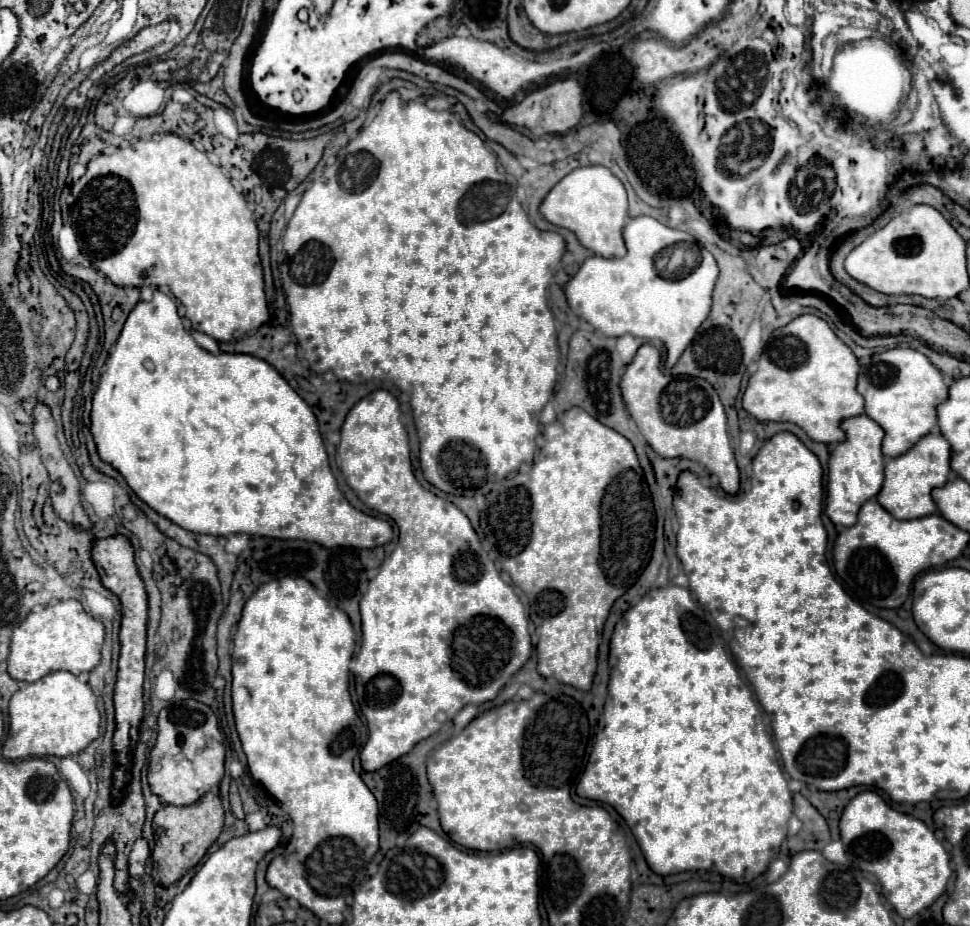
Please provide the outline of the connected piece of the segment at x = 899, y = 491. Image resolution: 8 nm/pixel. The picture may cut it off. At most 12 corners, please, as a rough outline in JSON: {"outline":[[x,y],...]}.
{"outline":[[923,436],[885,462],[877,502],[897,520],[933,514],[949,442]]}

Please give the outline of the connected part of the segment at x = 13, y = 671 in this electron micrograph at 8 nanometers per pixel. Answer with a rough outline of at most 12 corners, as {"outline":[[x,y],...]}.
{"outline":[[79,600],[13,630],[7,672],[37,682],[99,664],[105,628]]}

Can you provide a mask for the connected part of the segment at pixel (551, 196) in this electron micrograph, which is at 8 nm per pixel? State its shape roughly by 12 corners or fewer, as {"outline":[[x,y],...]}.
{"outline":[[605,166],[575,168],[539,206],[603,258],[621,258],[627,194]]}

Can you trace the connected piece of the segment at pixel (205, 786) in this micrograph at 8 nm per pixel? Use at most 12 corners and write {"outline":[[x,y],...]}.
{"outline":[[209,706],[159,712],[147,782],[189,806],[219,786],[225,746]]}

